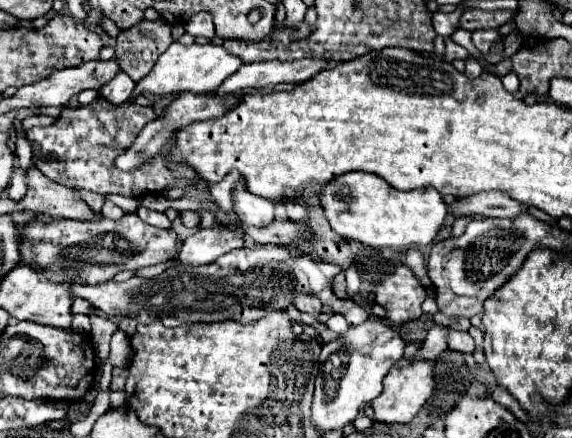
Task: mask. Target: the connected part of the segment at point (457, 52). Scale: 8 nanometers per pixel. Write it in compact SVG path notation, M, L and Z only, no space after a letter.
M448 40L446 42L446 48L444 48L444 56L442 56L446 62L454 62L454 60L458 60L458 58L462 58L462 60L466 60L468 58L468 50L466 48L462 48L462 46L458 46L456 42L452 42L452 40Z

